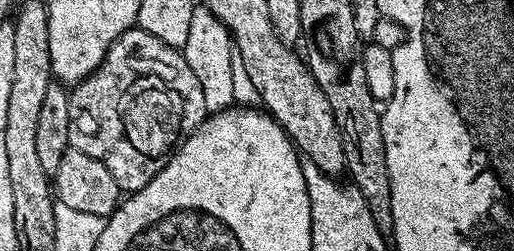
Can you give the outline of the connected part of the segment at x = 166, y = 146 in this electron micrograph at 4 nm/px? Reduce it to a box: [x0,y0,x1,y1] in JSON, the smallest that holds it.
[69,27,207,194]

